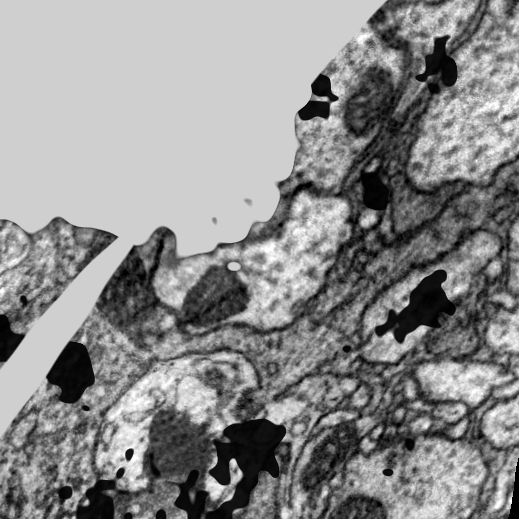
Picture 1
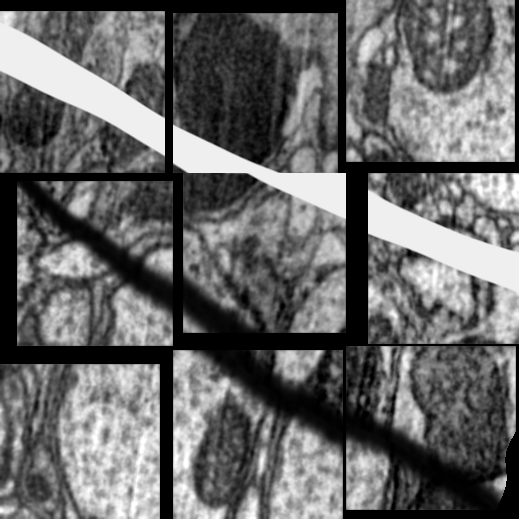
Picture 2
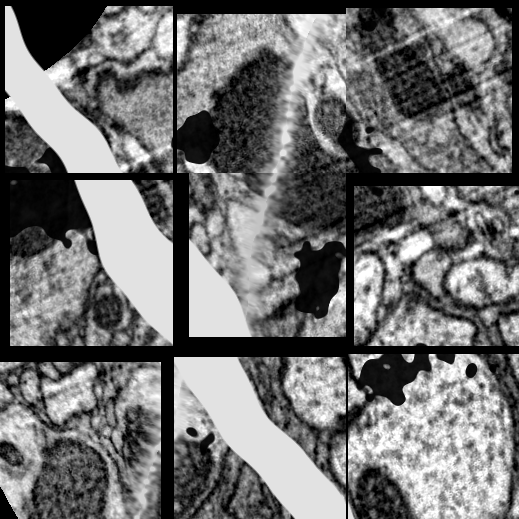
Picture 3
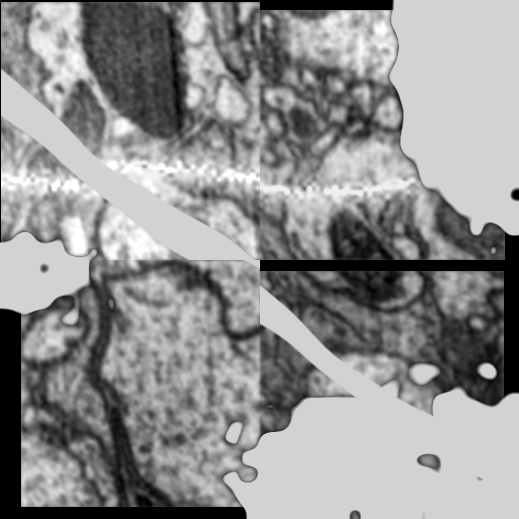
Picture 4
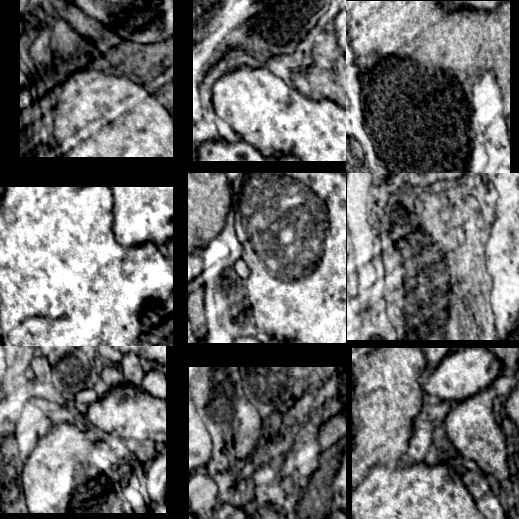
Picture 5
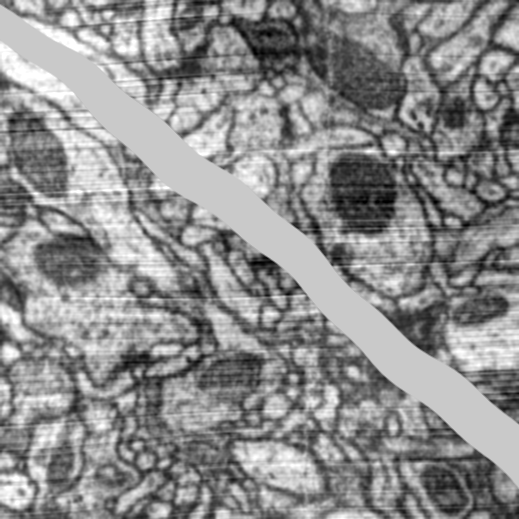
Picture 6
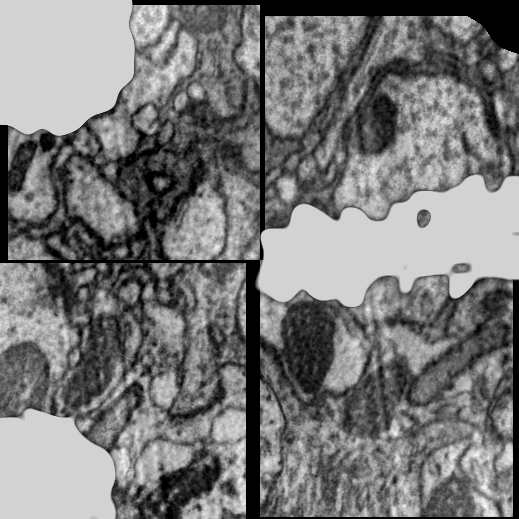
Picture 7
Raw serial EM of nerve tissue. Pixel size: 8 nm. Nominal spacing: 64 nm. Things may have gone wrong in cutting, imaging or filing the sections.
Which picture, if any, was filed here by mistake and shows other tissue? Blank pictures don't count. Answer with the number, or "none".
6

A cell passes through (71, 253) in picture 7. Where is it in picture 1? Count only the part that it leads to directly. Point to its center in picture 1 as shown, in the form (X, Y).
(457, 431)

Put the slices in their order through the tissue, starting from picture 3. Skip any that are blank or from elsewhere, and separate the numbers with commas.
3, 2, 5, 4, 1, 7

